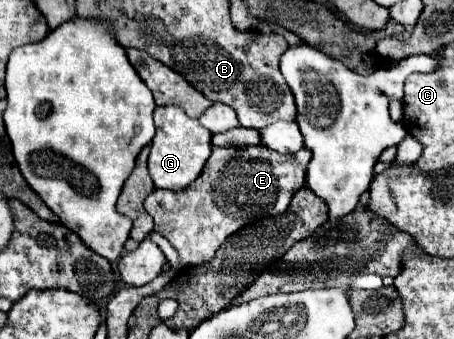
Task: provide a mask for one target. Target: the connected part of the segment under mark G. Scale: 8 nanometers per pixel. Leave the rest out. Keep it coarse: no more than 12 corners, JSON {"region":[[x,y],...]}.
{"region":[[158,106],[148,170],[184,190],[212,152],[212,132],[178,106]]}

